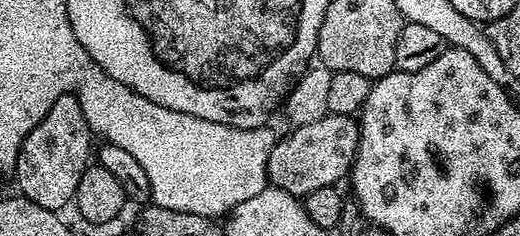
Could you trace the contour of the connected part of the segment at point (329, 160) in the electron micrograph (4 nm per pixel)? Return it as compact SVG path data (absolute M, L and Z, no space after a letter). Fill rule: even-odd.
M326 113L320 120L312 124L295 126L277 139L268 156L269 185L280 188L295 196L305 196L316 192L316 188L332 186L349 175L354 165L354 157L358 151L359 123L351 116Z

